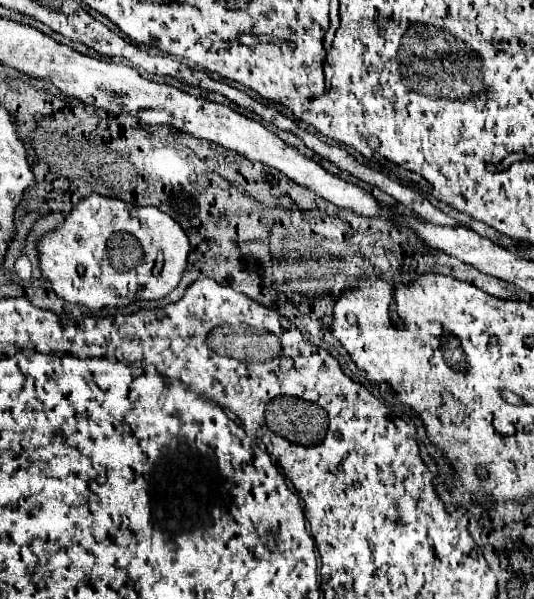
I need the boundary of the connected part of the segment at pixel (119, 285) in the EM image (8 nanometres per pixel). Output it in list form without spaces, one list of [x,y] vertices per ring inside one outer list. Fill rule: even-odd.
[[[89,195],[83,199],[65,219],[65,223],[53,233],[45,235],[39,243],[41,271],[47,275],[57,297],[69,303],[83,305],[91,311],[127,307],[137,299],[157,301],[167,297],[181,281],[187,267],[187,255],[191,251],[189,239],[181,225],[157,207],[141,207],[125,203],[113,197]]]

